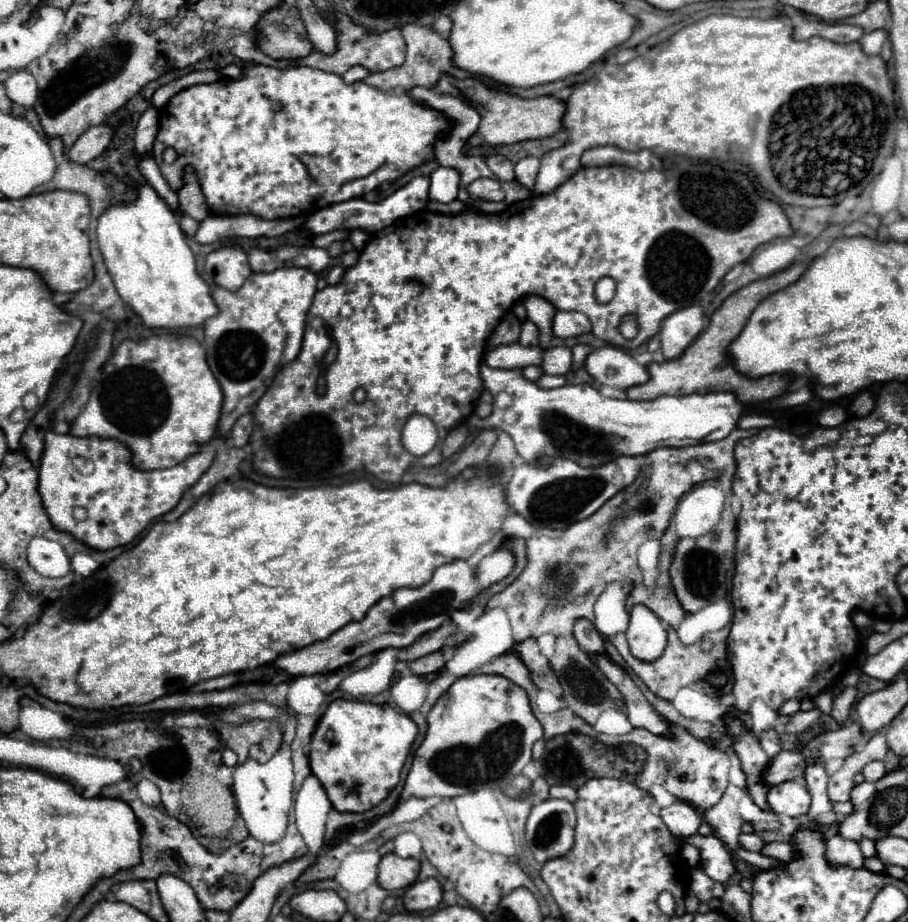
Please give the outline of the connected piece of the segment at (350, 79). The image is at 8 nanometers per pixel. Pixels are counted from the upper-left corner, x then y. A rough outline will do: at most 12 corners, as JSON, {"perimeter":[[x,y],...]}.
{"perimeter":[[351,67],[343,81],[347,85],[363,81],[369,75],[365,67]]}

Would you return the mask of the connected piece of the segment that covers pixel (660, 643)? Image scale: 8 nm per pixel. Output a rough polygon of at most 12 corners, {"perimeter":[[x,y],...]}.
{"perimeter":[[635,605],[627,643],[637,659],[655,661],[667,629],[651,609]]}

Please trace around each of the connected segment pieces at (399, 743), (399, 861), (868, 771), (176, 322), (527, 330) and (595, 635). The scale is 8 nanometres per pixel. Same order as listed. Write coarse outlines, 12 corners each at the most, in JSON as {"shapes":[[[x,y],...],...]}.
{"shapes":[[[337,699],[313,733],[311,773],[337,811],[399,783],[415,721]],[[389,853],[379,863],[379,885],[405,889],[419,877],[419,861]],[[881,761],[863,767],[865,781],[879,781],[885,775]],[[151,185],[111,205],[99,249],[149,329],[215,317],[177,215]],[[523,321],[519,343],[531,347],[539,339],[539,329]],[[577,619],[575,639],[589,655],[605,653],[603,637],[587,619]]]}

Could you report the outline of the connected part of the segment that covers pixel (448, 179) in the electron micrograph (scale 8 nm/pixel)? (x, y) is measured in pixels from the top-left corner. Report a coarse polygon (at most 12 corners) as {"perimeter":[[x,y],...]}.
{"perimeter":[[451,167],[431,173],[429,199],[451,203],[459,193],[459,173]]}

